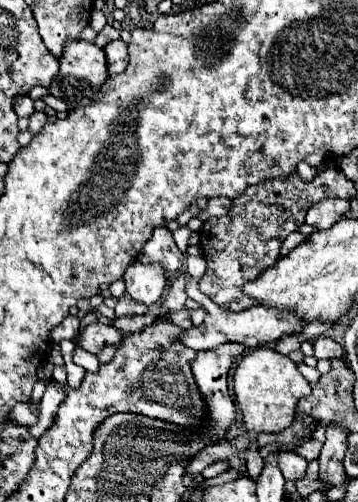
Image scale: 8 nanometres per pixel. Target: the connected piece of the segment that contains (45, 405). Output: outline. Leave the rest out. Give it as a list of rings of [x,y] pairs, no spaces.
[[[50,382],[50,384],[46,386],[44,398],[42,398],[42,402],[40,402],[40,420],[38,420],[38,424],[28,426],[28,430],[34,432],[34,434],[42,434],[42,432],[52,424],[52,420],[54,420],[54,416],[56,416],[56,410],[58,410],[58,406],[60,406],[60,402],[62,402],[64,398],[66,398],[66,392],[60,390],[56,382]]]

